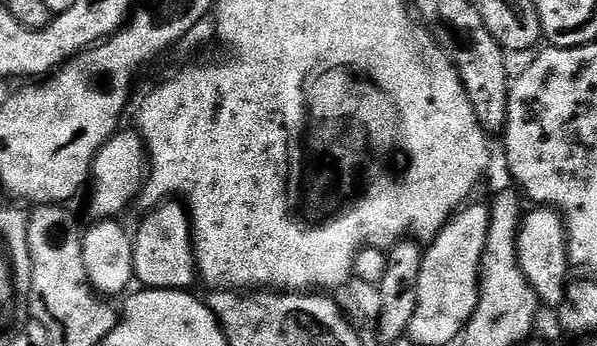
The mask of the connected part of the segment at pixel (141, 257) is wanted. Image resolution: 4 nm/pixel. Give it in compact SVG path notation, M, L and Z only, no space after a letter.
M166 200L160 206L150 209L141 222L133 238L133 272L136 281L142 287L151 290L189 290L192 282L199 278L197 256L193 249L193 228L191 215L184 205L177 200Z

